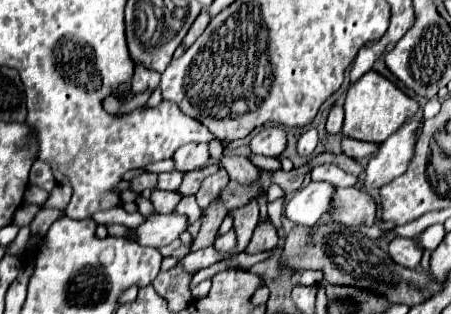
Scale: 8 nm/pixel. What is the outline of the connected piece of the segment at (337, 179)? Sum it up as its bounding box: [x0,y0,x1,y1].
[311,164,357,186]

